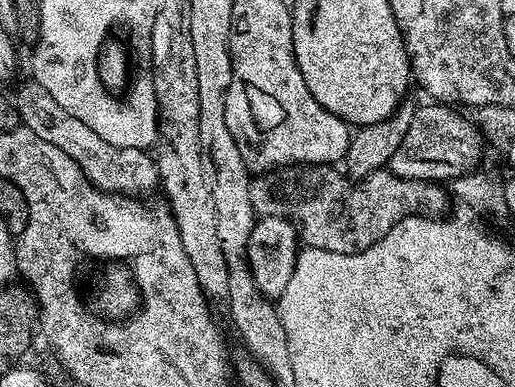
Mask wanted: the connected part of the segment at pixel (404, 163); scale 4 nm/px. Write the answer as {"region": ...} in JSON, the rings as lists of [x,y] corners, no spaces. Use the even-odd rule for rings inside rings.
{"region":[[[425,102],[425,105],[423,105],[422,108],[418,107],[411,118],[411,126],[407,126],[407,134],[403,137],[403,142],[400,144],[399,150],[395,150],[395,154],[391,154],[391,158],[387,165],[388,171],[394,172],[399,178],[407,178],[408,180],[431,180],[434,182],[452,182],[461,176],[470,175],[470,173],[480,165],[477,163],[481,160],[481,140],[483,141],[483,136],[479,131],[478,125],[476,128],[467,117],[460,116],[457,112],[460,111],[458,111],[456,107],[448,106],[440,102]]]}

